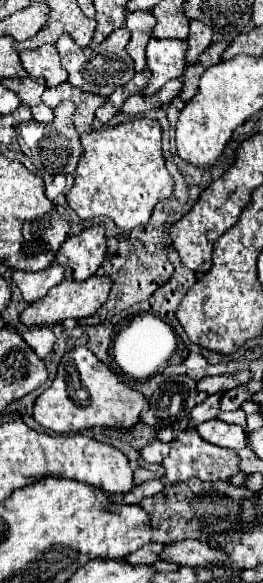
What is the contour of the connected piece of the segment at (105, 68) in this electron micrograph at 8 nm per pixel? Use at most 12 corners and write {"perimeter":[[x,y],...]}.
{"perimeter":[[128,27],[102,45],[56,41],[68,83],[108,97],[134,77]]}

